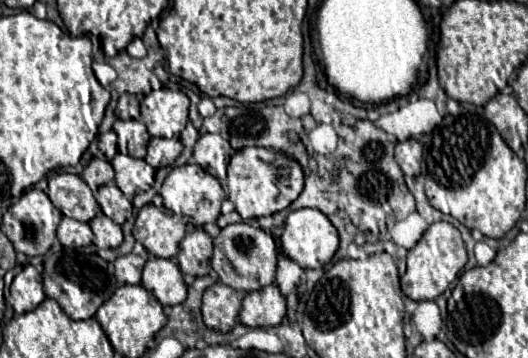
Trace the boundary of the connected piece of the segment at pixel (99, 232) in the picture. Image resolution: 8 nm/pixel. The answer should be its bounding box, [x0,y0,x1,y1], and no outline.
[90,212,122,248]

